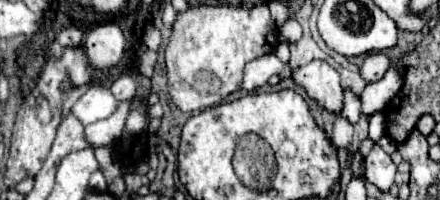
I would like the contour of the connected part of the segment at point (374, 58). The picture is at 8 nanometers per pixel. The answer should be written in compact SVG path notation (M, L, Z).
M374 53L364 59L364 63L360 67L360 75L366 83L380 81L384 77L384 73L388 71L388 67L390 67L390 59L384 53Z

